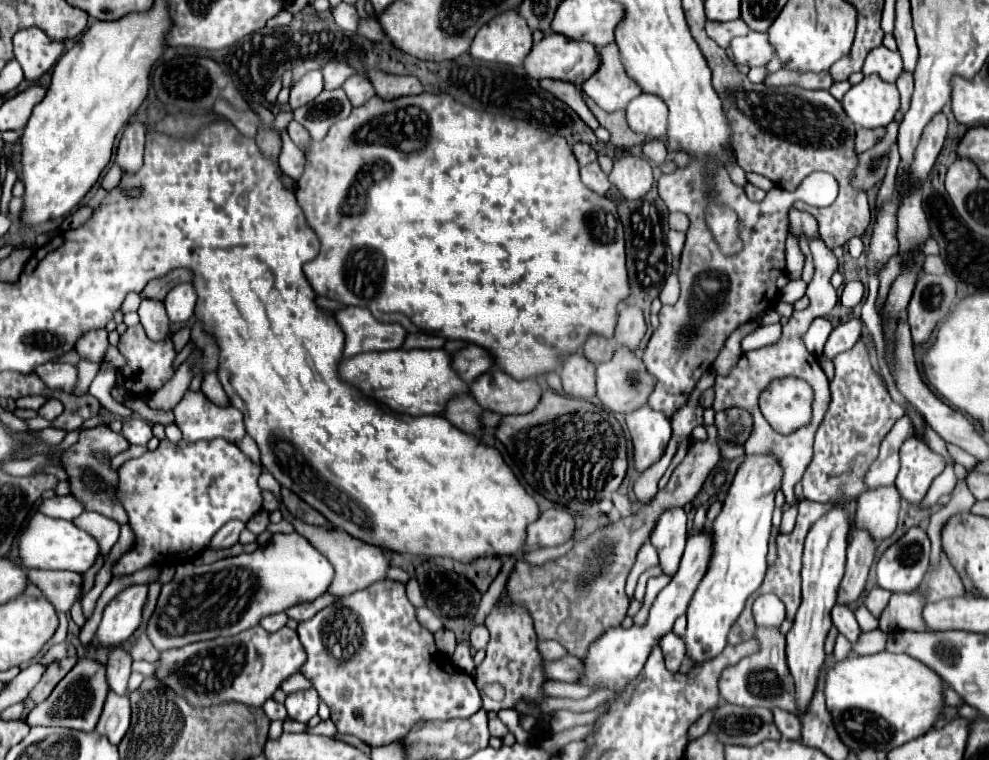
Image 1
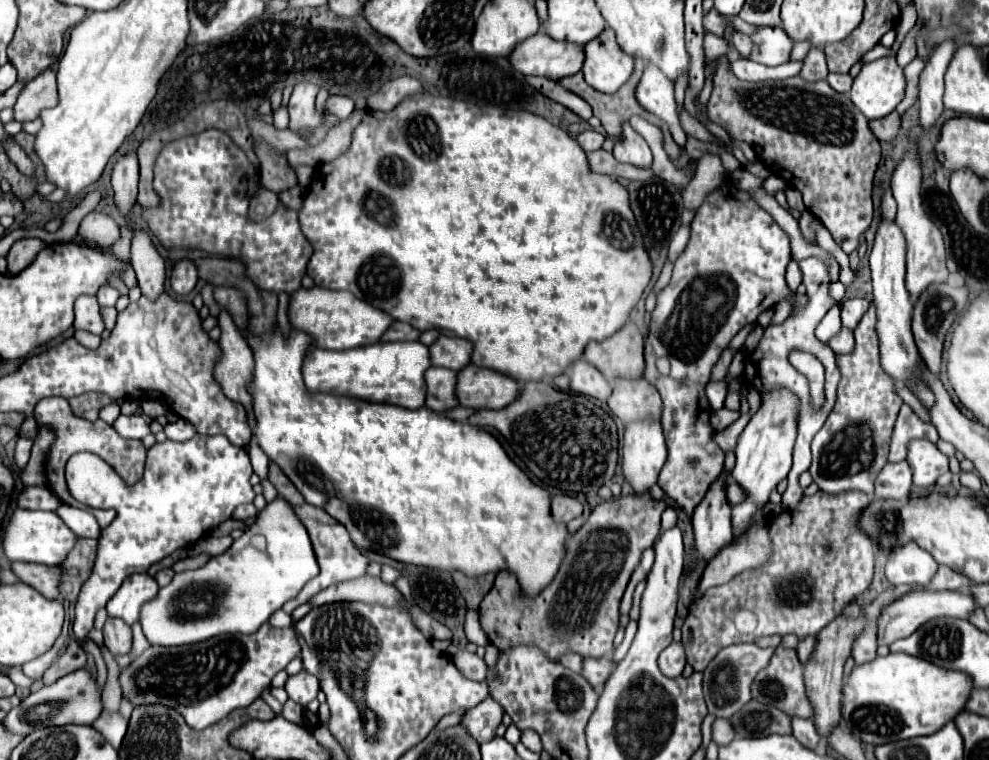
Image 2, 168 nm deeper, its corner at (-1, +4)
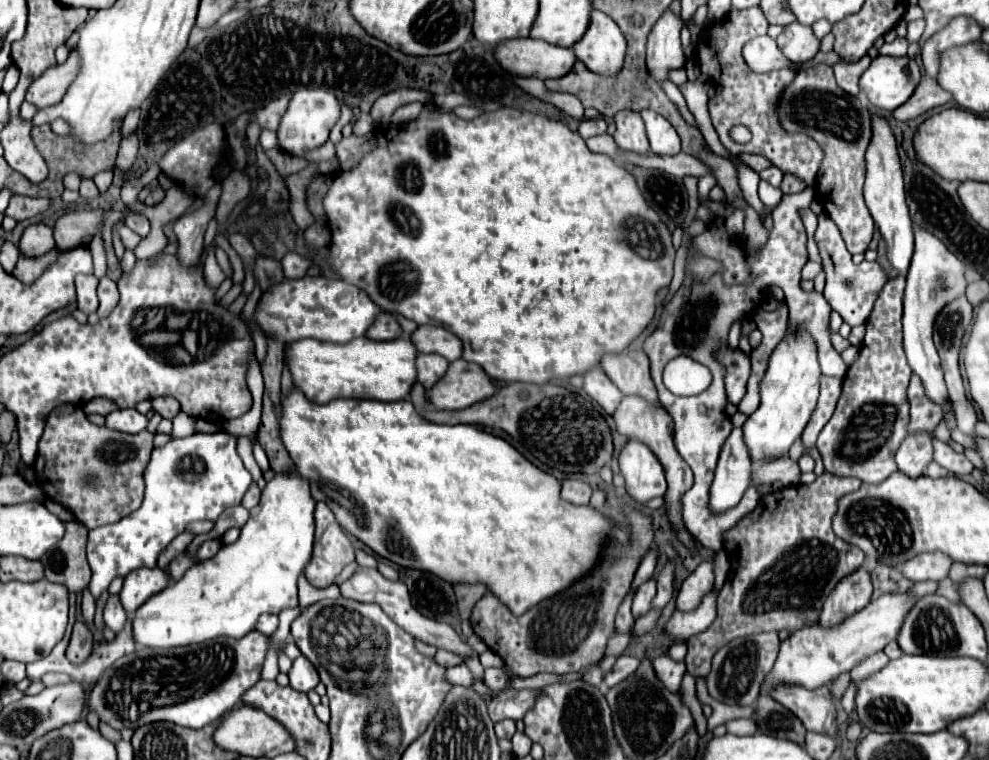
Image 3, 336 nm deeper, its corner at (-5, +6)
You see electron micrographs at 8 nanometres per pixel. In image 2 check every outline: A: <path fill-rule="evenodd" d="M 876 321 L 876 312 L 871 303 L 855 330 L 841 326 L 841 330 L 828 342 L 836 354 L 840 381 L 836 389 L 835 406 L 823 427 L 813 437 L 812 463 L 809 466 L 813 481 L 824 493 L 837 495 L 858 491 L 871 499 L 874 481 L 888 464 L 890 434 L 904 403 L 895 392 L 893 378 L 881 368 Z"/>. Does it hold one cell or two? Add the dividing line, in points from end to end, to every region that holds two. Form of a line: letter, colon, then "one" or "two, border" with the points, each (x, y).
A: two, border (854, 330), (853, 348), (847, 352), (836, 354)

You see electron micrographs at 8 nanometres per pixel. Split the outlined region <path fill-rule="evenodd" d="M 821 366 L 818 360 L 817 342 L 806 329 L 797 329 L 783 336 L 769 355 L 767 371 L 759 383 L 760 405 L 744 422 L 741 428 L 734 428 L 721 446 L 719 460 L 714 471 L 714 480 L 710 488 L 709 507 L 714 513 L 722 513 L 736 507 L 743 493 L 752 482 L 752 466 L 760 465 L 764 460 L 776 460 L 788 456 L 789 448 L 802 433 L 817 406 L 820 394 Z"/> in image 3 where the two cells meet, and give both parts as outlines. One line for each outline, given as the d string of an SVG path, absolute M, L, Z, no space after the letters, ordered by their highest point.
M806 329L783 336L769 355L767 371L759 383L760 405L742 426L743 437L755 465L788 456L789 448L802 433L817 406L821 366L817 342Z
M742 427L732 429L721 446L714 471L710 488L711 511L722 513L739 504L743 493L751 485L754 465L744 441Z

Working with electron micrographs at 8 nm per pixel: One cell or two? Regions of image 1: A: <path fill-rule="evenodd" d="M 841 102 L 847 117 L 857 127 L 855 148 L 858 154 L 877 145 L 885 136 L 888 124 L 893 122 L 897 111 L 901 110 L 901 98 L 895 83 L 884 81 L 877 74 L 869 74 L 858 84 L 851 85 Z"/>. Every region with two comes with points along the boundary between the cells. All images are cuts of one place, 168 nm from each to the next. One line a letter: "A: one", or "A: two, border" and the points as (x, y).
A: two, border (857, 127), (872, 128), (882, 126), (885, 129)

